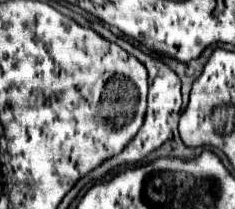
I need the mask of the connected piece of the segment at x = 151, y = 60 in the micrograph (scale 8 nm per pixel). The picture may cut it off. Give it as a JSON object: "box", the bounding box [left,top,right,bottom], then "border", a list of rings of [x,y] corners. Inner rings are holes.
{"box":[79,39,181,187],"border":[[[113,39],[115,43],[119,43],[125,51],[129,51],[131,55],[135,55],[145,67],[147,67],[147,71],[149,71],[149,107],[147,107],[147,115],[145,115],[145,123],[143,123],[143,127],[139,129],[139,133],[137,133],[137,137],[125,147],[125,151],[121,153],[121,155],[117,155],[117,157],[113,157],[111,161],[107,161],[107,163],[103,163],[101,167],[97,167],[93,173],[89,173],[79,185],[83,187],[85,183],[89,183],[89,181],[95,181],[95,179],[101,179],[103,175],[107,175],[109,171],[113,171],[115,167],[119,167],[119,165],[125,165],[125,163],[137,163],[137,161],[141,161],[141,159],[145,159],[151,151],[155,151],[155,149],[159,149],[169,137],[171,137],[171,117],[175,115],[175,113],[179,113],[181,111],[181,81],[179,81],[179,77],[177,77],[177,73],[163,61],[163,59],[159,59],[159,57],[153,57],[153,55],[149,55],[149,53],[145,53],[145,51],[141,51],[139,47],[135,47],[135,45],[131,45],[129,41],[123,41],[123,39]]]}

